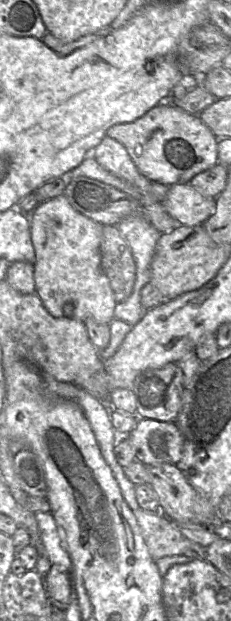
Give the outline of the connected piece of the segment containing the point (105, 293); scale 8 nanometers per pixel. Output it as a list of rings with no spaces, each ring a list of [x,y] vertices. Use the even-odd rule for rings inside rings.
[[[64,194],[40,203],[29,218],[35,251],[35,292],[45,309],[57,318],[109,324],[114,319],[117,303],[109,279],[101,268],[103,226],[76,211]],[[65,304],[74,306],[71,317],[64,313]]]

